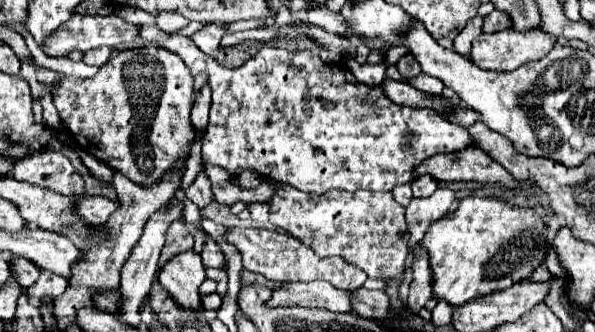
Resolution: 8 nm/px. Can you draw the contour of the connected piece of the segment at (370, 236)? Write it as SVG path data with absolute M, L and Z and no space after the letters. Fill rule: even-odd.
M284 184L276 190L268 206L270 222L296 236L318 256L340 256L362 268L370 278L402 278L410 232L398 228L398 222L404 222L404 208L394 200L392 192L330 190L318 196Z

